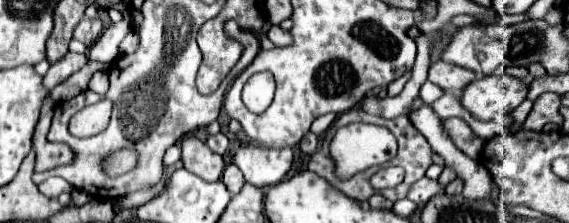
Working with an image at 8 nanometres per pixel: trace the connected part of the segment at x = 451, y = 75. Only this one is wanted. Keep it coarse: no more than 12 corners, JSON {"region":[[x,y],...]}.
{"region":[[447,61],[429,67],[429,81],[461,93],[477,75]]}

